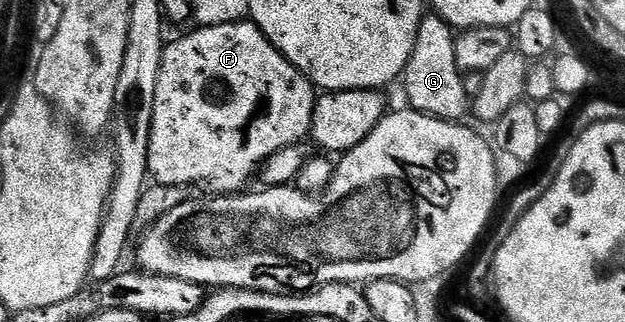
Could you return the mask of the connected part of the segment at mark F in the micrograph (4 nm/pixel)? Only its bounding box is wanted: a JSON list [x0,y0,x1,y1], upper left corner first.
[148,19,316,195]

